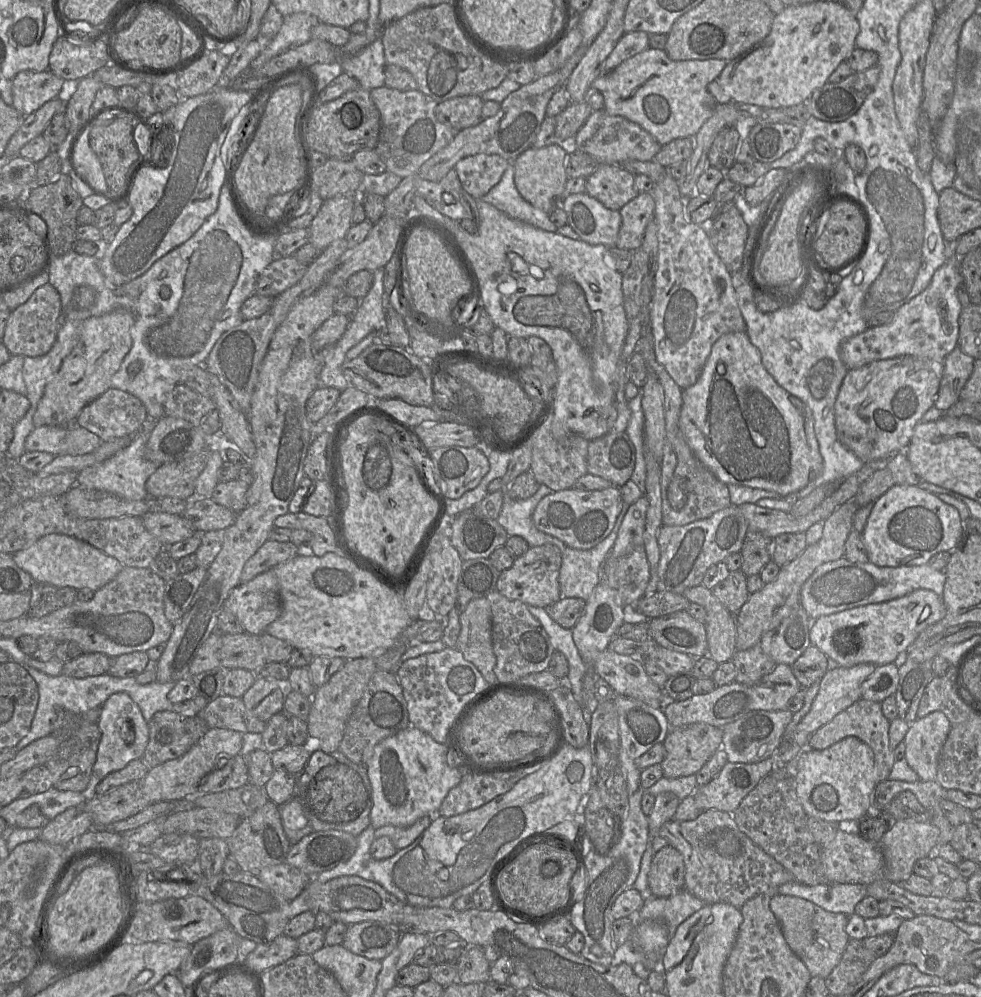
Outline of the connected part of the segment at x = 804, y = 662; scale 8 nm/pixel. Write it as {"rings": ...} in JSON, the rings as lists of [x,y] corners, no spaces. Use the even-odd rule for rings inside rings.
{"rings":[[[810,645],[791,666],[801,689],[806,689],[819,682],[828,671],[828,656]]]}

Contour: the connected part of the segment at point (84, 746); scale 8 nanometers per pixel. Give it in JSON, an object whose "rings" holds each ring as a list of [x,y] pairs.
{"rings":[[[59,711],[51,734],[59,740],[58,750],[45,763],[51,773],[53,787],[61,791],[83,792],[90,781],[101,739],[97,722],[85,720],[82,715]]]}

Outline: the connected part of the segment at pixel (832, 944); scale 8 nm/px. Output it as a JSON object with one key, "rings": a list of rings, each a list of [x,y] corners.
{"rings":[[[780,893],[771,896],[769,907],[789,948],[805,964],[812,977],[825,979],[839,964],[850,940],[845,931],[849,916],[826,911],[809,900]]]}

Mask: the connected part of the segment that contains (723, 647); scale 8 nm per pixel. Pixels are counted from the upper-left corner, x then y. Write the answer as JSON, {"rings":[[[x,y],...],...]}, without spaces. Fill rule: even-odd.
{"rings":[[[702,584],[686,589],[683,595],[706,610],[707,655],[718,664],[731,660],[736,651],[735,616],[712,594],[711,589]]]}

